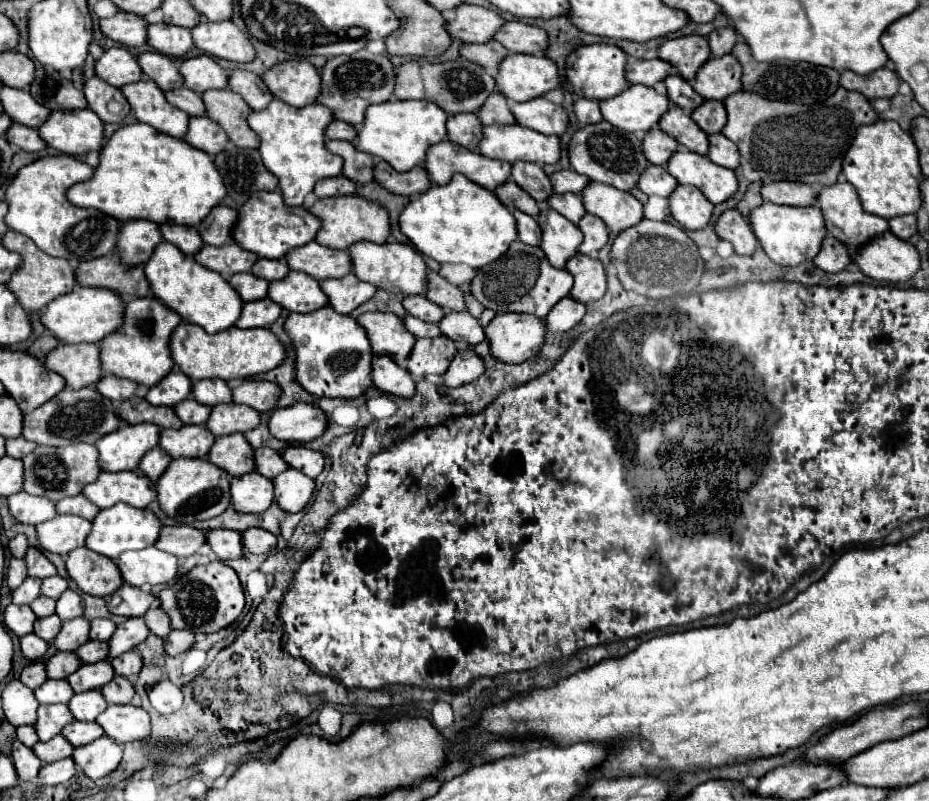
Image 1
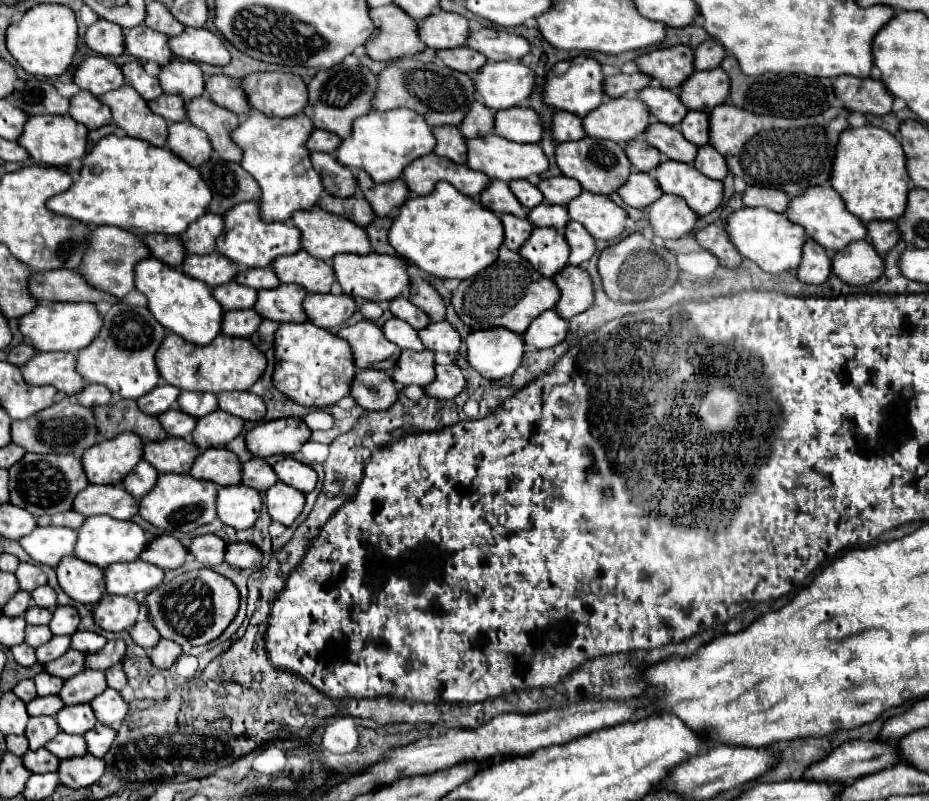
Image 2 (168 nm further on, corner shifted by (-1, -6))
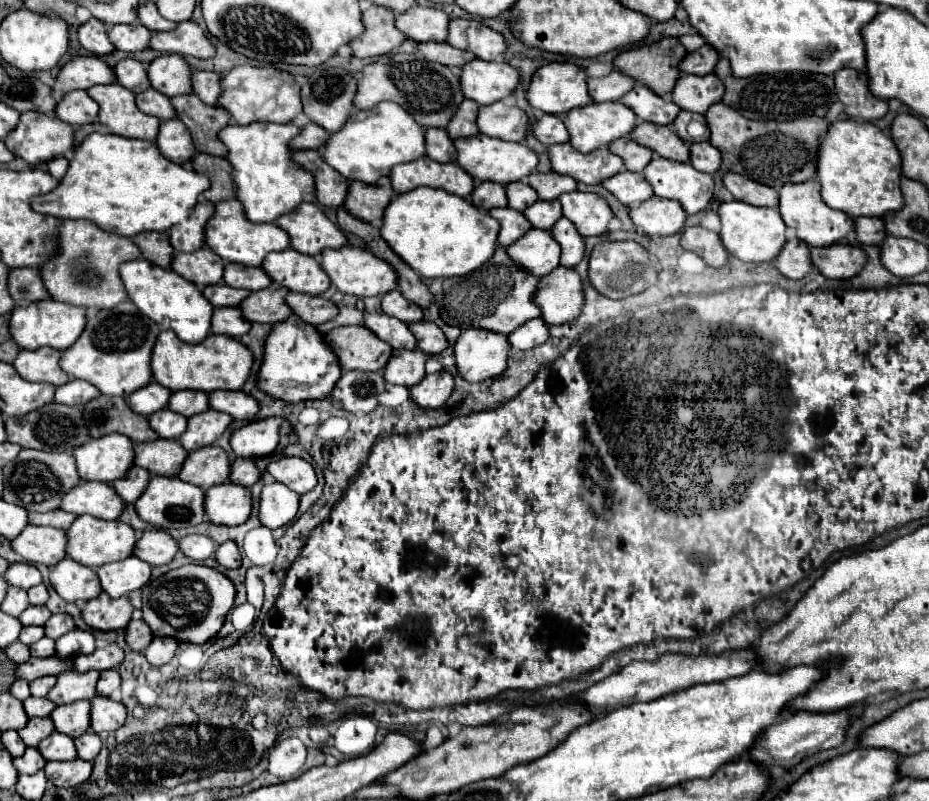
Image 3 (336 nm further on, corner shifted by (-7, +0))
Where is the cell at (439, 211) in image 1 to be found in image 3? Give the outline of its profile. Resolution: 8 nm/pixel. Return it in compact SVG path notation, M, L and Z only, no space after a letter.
M414 188L410 192L398 194L390 200L384 210L384 222L380 228L380 236L386 244L422 278L450 278L450 276L466 276L478 266L482 266L494 254L494 244L498 236L498 222L488 216L488 212L480 212L470 204L470 200L448 194L444 190L434 188Z

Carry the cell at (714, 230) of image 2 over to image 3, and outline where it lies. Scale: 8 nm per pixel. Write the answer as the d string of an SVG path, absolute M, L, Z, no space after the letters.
M692 226L682 230L680 236L680 246L688 252L698 254L700 258L704 258L704 262L712 268L720 268L728 262L728 252L720 242L720 236L716 232L704 230L700 226Z

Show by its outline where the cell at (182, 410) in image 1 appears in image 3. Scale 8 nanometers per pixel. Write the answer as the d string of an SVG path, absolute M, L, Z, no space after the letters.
M168 408L150 414L148 424L158 434L158 438L166 438L166 440L176 440L186 430L186 418L176 412L170 412Z

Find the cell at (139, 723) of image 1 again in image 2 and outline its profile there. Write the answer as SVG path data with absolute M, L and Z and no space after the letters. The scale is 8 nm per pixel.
M98 722L92 730L88 730L88 734L84 734L84 738L88 742L88 752L94 756L104 756L110 750L116 736L118 736L118 732L114 728L102 726L102 722Z

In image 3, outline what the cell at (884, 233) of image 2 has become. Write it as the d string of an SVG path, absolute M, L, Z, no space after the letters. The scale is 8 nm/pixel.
M854 218L854 232L858 244L880 244L886 236L882 218Z

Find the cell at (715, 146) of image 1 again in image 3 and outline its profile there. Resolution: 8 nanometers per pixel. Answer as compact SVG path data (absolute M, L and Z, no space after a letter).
M710 142L690 144L690 154L692 154L692 166L696 170L708 172L708 174L718 172L722 158L720 158L720 152Z

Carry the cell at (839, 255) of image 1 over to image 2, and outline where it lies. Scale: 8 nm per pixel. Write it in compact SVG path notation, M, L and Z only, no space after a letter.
M808 240L796 274L806 284L824 284L832 274L832 258L818 242Z

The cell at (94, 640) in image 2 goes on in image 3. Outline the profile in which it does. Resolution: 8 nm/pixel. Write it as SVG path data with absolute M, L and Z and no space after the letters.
M72 630L66 636L56 640L56 652L54 656L58 656L60 660L70 660L72 656L78 654L90 654L96 648L96 640L92 632L86 630Z

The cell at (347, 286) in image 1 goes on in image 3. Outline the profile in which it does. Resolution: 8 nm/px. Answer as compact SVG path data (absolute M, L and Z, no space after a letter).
M286 294L286 304L292 308L292 312L306 324L318 326L328 320L332 320L338 314L338 308L320 296L304 296L304 294Z

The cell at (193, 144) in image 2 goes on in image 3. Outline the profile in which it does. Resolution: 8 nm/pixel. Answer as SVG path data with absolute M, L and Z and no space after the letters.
M178 118L164 120L160 124L158 136L156 136L156 146L162 152L162 156L166 156L170 162L190 168L190 158L194 156L196 150L194 150L188 128Z

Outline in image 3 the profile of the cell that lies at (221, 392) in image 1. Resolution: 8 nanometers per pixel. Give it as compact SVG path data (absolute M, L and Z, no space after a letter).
M174 392L170 396L168 408L172 412L180 412L182 416L190 418L208 410L208 394L206 392Z

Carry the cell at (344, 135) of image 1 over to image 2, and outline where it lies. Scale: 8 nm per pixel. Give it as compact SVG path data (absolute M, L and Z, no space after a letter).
M314 130L310 140L308 140L308 148L314 150L314 152L328 152L328 154L334 154L336 152L336 146L340 146L340 138L328 130Z

